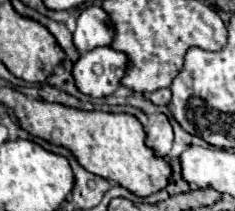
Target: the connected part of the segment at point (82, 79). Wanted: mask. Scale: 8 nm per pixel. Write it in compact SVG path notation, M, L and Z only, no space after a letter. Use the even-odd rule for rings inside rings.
M98 47L98 49L92 49L84 55L80 55L78 65L74 65L74 79L76 79L76 85L82 93L92 95L92 97L108 97L118 87L122 87L122 77L126 75L126 69L128 69L128 55L126 53L116 51L112 47ZM94 65L100 65L102 71L94 73Z

